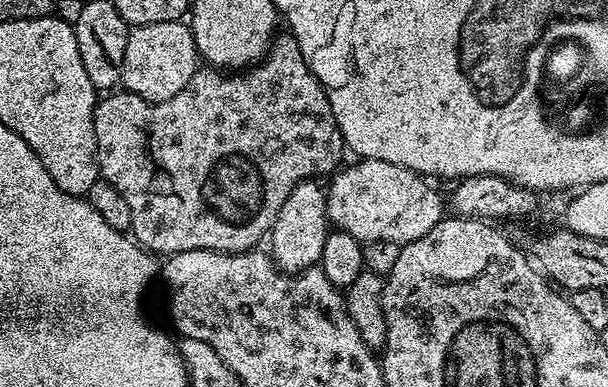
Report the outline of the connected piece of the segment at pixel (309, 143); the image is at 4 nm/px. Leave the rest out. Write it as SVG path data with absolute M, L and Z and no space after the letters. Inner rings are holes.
M292 34L275 35L270 49L266 55L258 61L257 64L245 69L235 71L233 74L223 74L221 71L215 70L209 66L202 66L197 69L194 77L178 94L173 94L172 98L167 101L158 103L150 103L142 97L138 97L136 93L127 92L125 90L114 90L109 94L103 95L98 103L94 106L94 133L96 134L96 150L98 151L98 170L101 179L107 180L112 186L116 186L116 190L120 190L120 194L124 194L124 202L128 202L128 210L132 210L132 222L130 223L130 232L133 239L141 244L147 252L157 254L162 258L175 256L178 252L187 252L188 250L212 250L213 252L248 252L255 247L254 244L258 239L265 237L269 233L270 227L276 222L276 214L280 214L280 206L284 206L284 202L288 202L288 194L292 194L292 190L296 190L298 184L303 184L305 180L318 180L322 176L329 177L331 174L339 171L340 165L343 163L342 152L344 153L344 145L342 135L336 126L336 118L332 114L332 106L326 97L326 91L322 89L322 83L311 74L310 68L304 62L304 54L300 54L300 46L296 42L296 38Z

